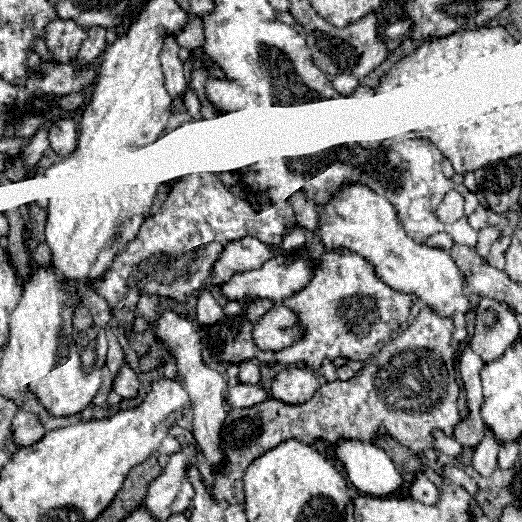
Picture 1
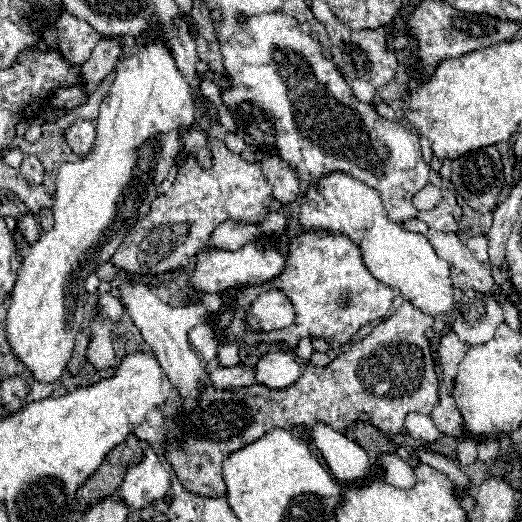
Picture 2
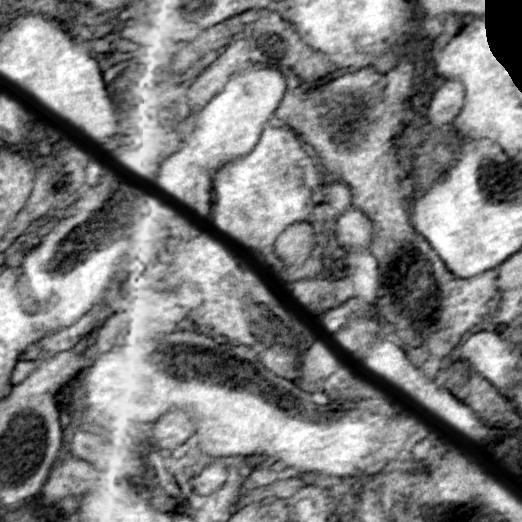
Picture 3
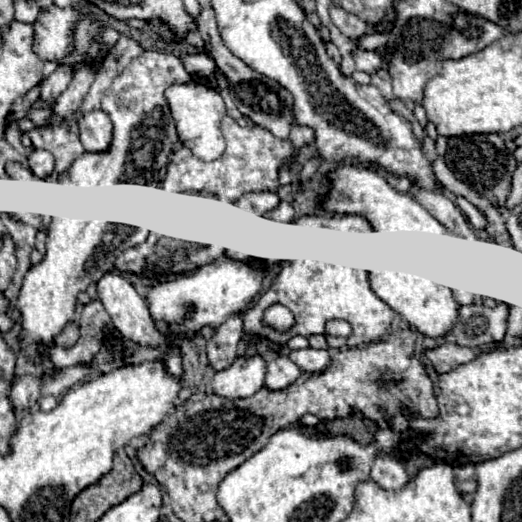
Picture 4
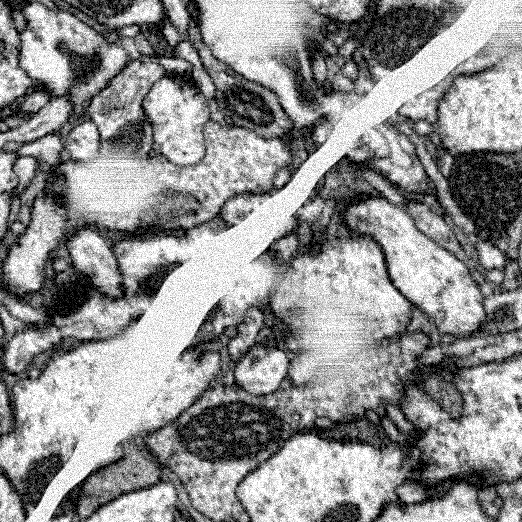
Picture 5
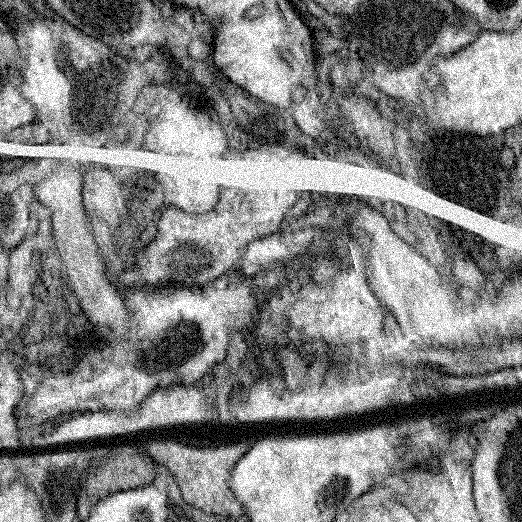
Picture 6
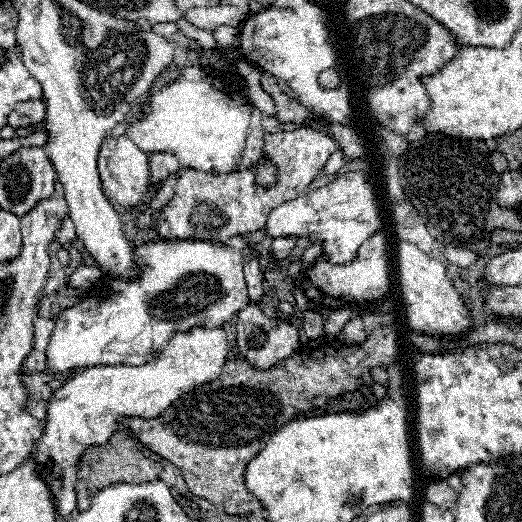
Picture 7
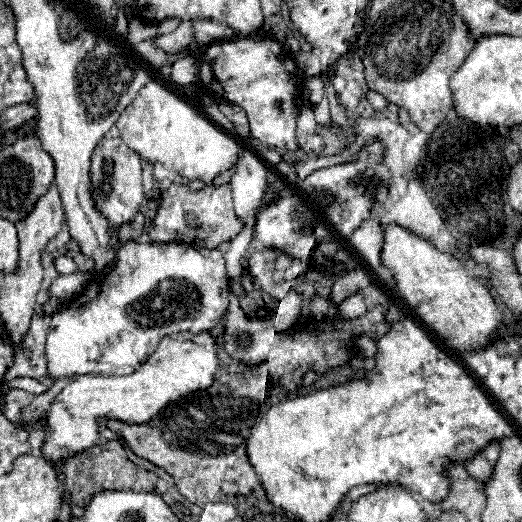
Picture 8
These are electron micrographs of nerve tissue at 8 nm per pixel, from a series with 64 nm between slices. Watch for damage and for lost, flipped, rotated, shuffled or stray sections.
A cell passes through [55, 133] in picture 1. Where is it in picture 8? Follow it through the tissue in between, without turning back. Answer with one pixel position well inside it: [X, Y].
[116, 174]

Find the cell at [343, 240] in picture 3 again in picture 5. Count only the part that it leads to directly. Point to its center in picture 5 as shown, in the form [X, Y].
[302, 369]

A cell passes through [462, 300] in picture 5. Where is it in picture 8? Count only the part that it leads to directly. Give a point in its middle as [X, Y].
[462, 313]

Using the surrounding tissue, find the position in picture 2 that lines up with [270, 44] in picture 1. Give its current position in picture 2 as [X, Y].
[289, 55]

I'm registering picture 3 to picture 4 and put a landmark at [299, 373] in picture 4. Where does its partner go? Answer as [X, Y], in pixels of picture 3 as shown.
[349, 210]

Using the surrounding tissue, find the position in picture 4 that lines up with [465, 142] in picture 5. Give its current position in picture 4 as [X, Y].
[455, 122]

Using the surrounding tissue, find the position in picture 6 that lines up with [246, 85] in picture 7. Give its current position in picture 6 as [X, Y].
[221, 101]

